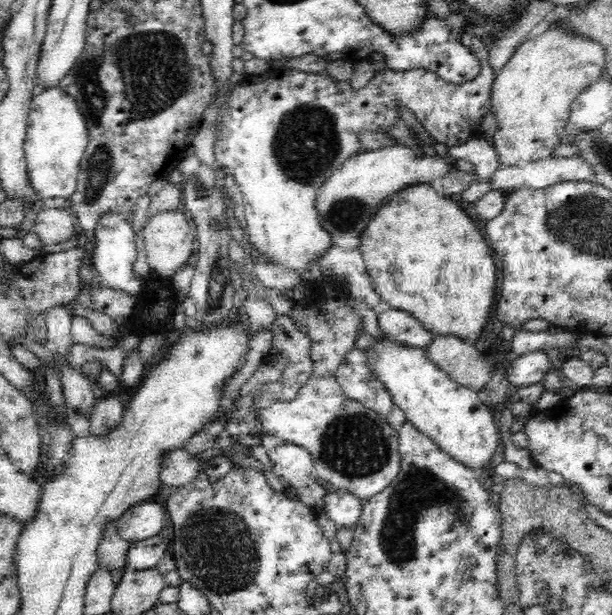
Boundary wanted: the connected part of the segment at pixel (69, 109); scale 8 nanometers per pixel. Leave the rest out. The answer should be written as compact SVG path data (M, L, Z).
M59 86L34 93L23 149L31 187L42 198L65 198L68 202L78 184L79 168L87 146L86 119L74 98Z

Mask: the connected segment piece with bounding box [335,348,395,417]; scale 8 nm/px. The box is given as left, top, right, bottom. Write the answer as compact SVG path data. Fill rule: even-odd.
M356 348L343 354L335 379L341 385L346 398L358 401L362 406L386 417L392 412L394 401L386 387L368 371L366 359L366 352Z

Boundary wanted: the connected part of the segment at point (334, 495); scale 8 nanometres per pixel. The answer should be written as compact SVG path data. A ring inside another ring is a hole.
M332 488L324 496L323 511L339 527L353 527L362 514L362 499L346 489Z

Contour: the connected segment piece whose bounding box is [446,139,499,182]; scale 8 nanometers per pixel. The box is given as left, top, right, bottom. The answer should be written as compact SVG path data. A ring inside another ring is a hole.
M472 140L448 147L446 156L457 160L464 158L475 168L475 178L490 182L492 174L499 168L496 149L485 140Z

